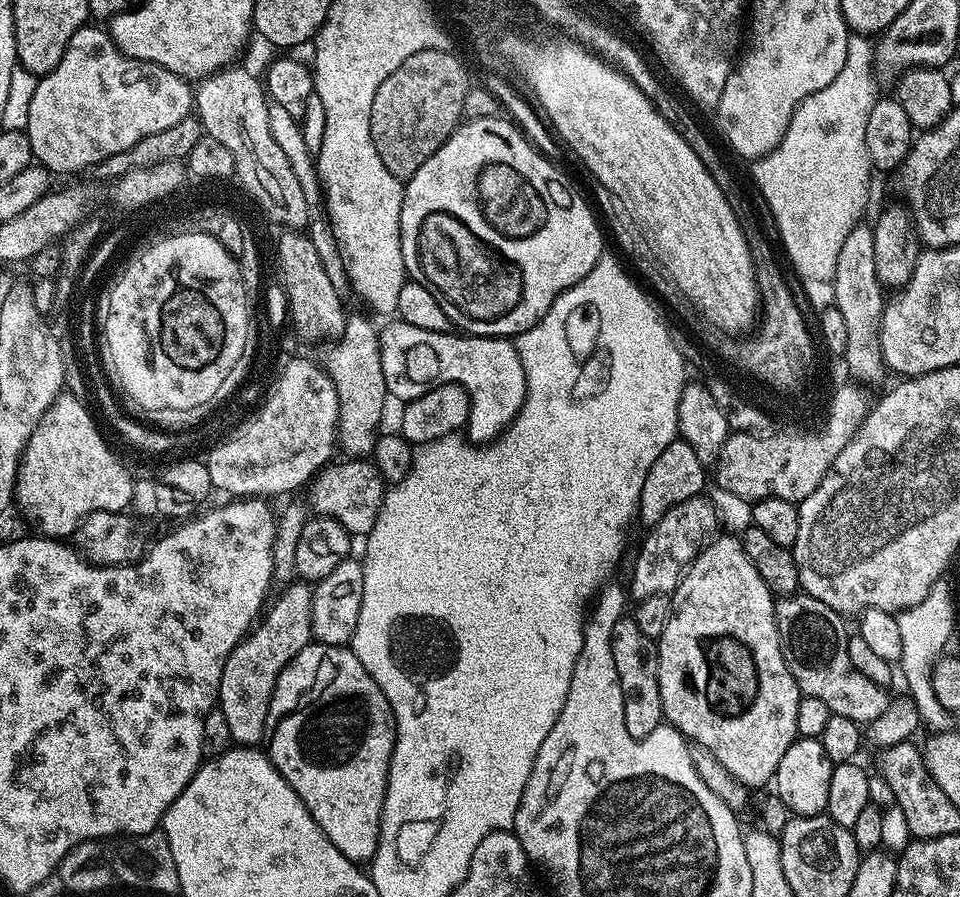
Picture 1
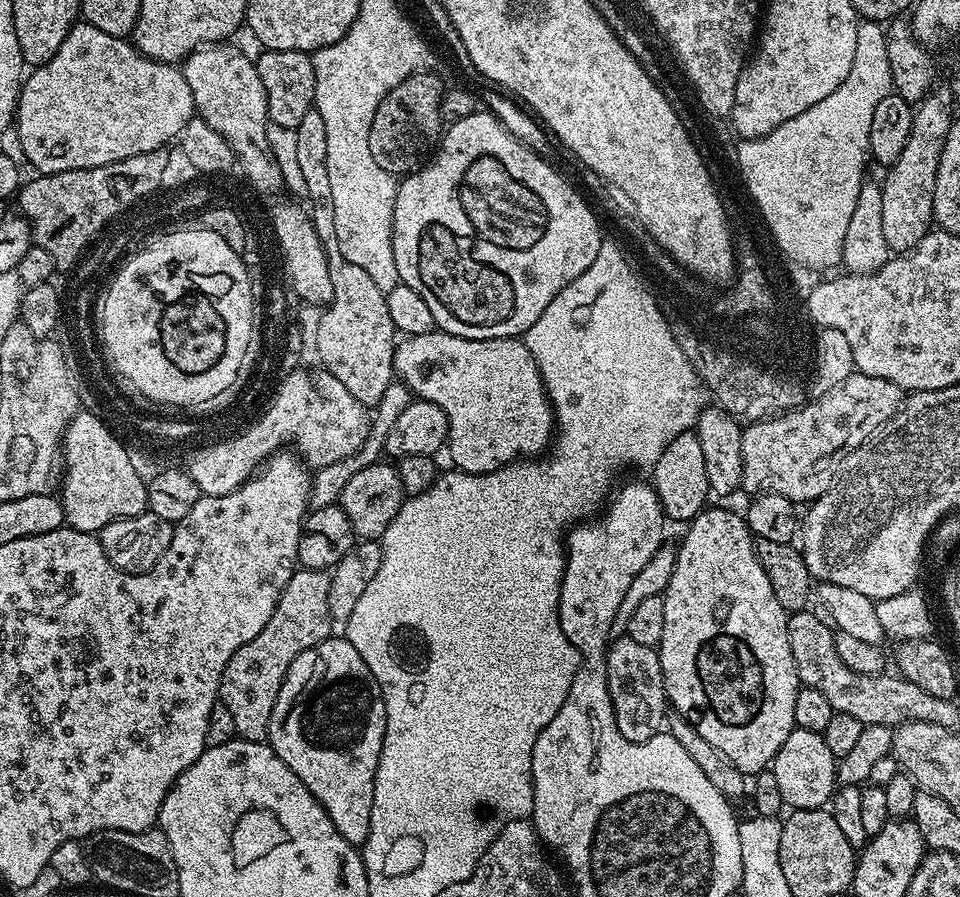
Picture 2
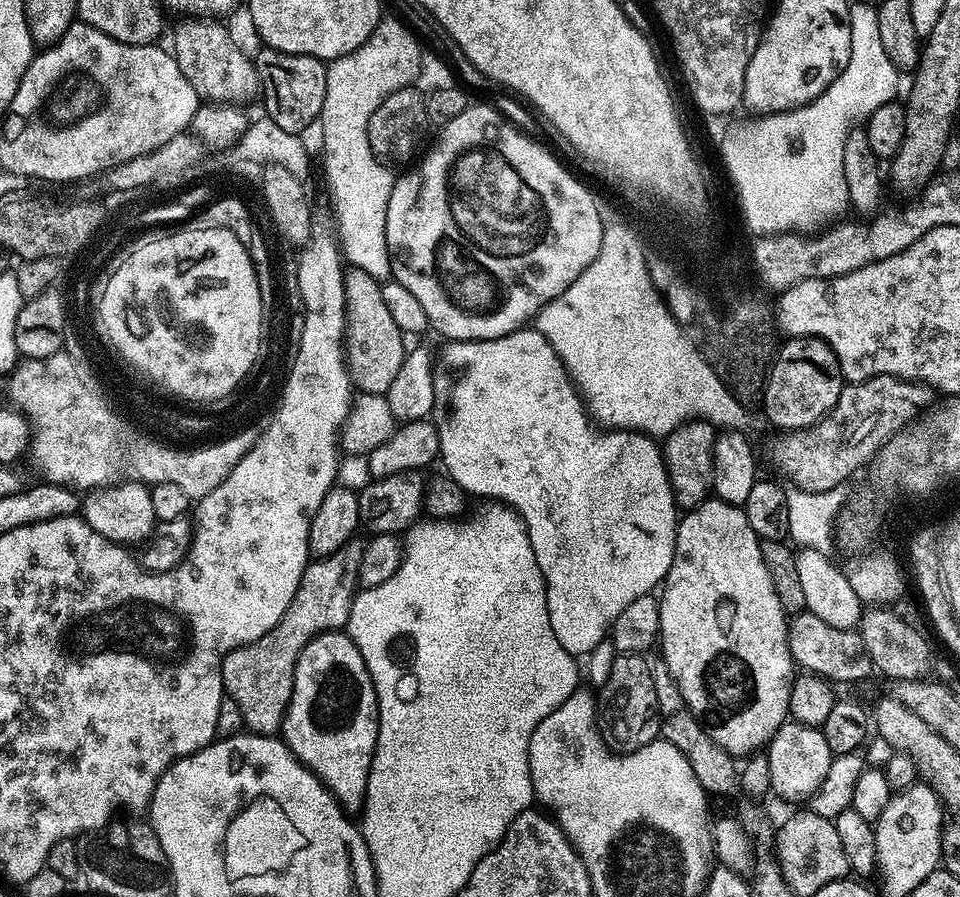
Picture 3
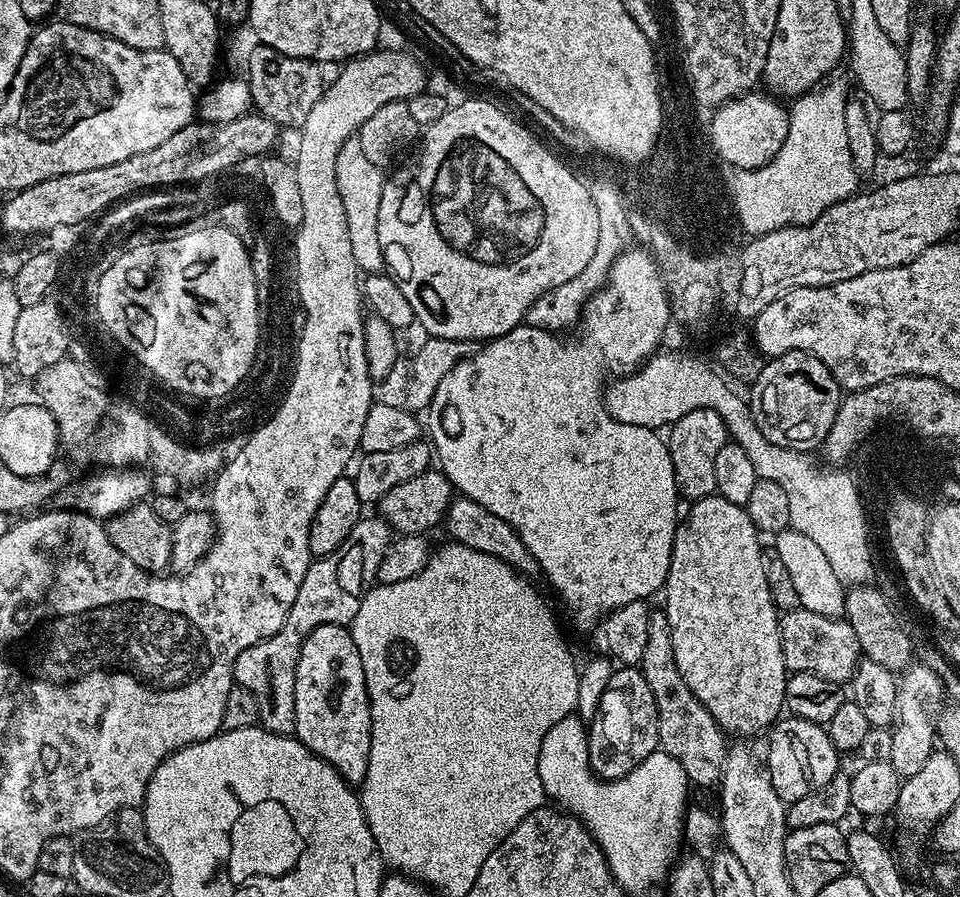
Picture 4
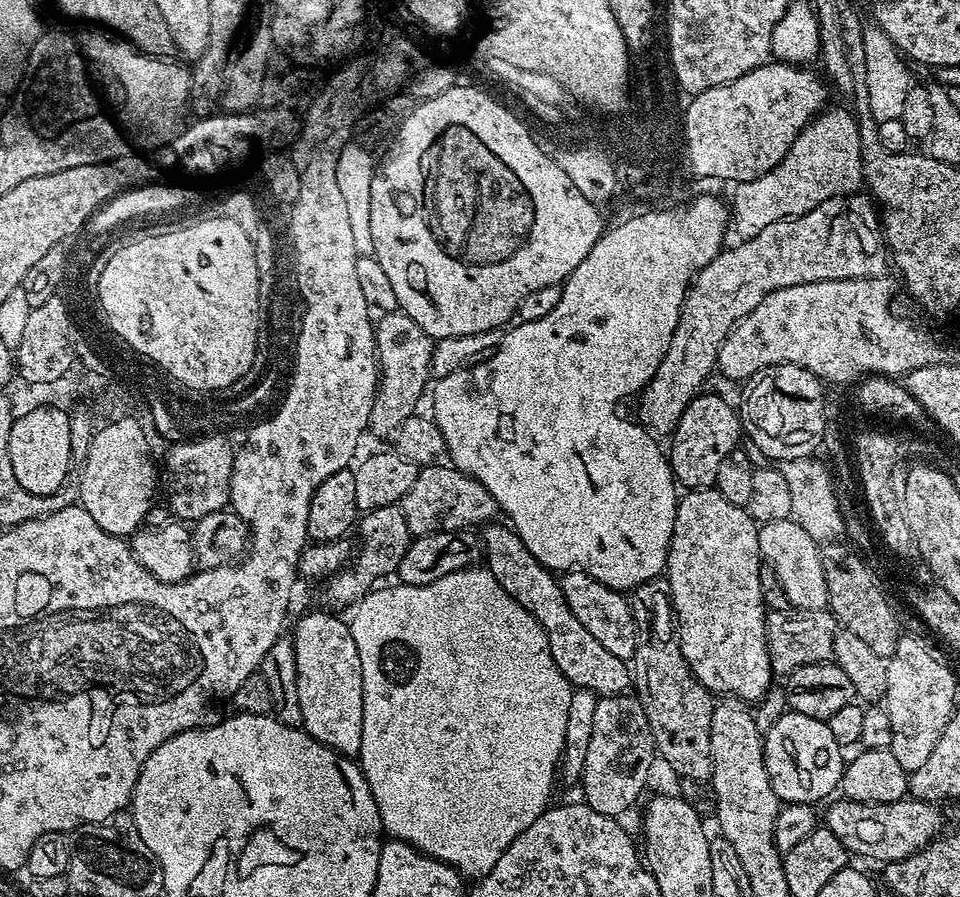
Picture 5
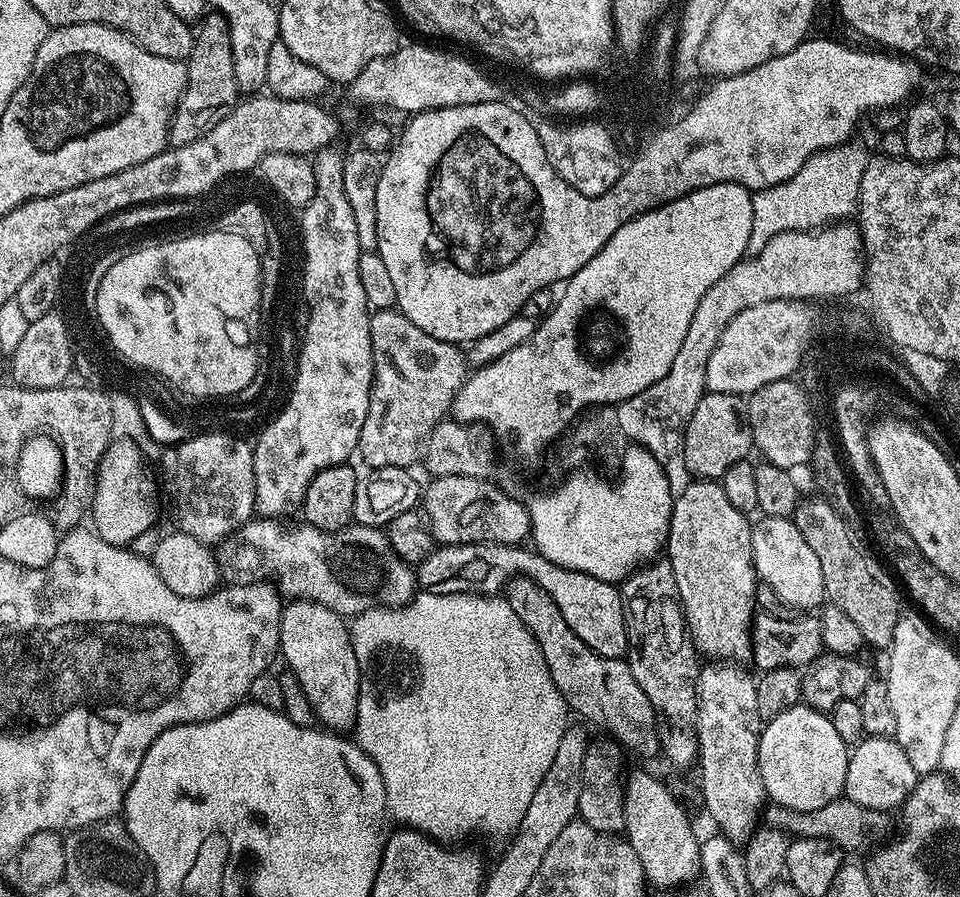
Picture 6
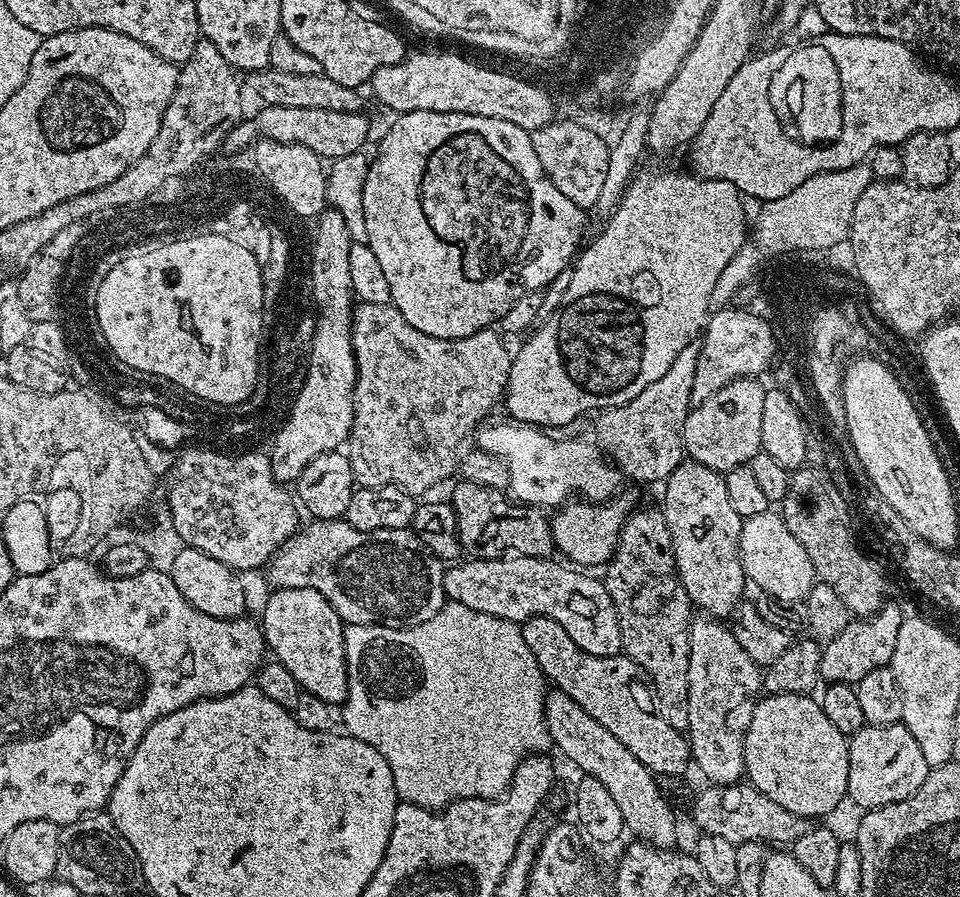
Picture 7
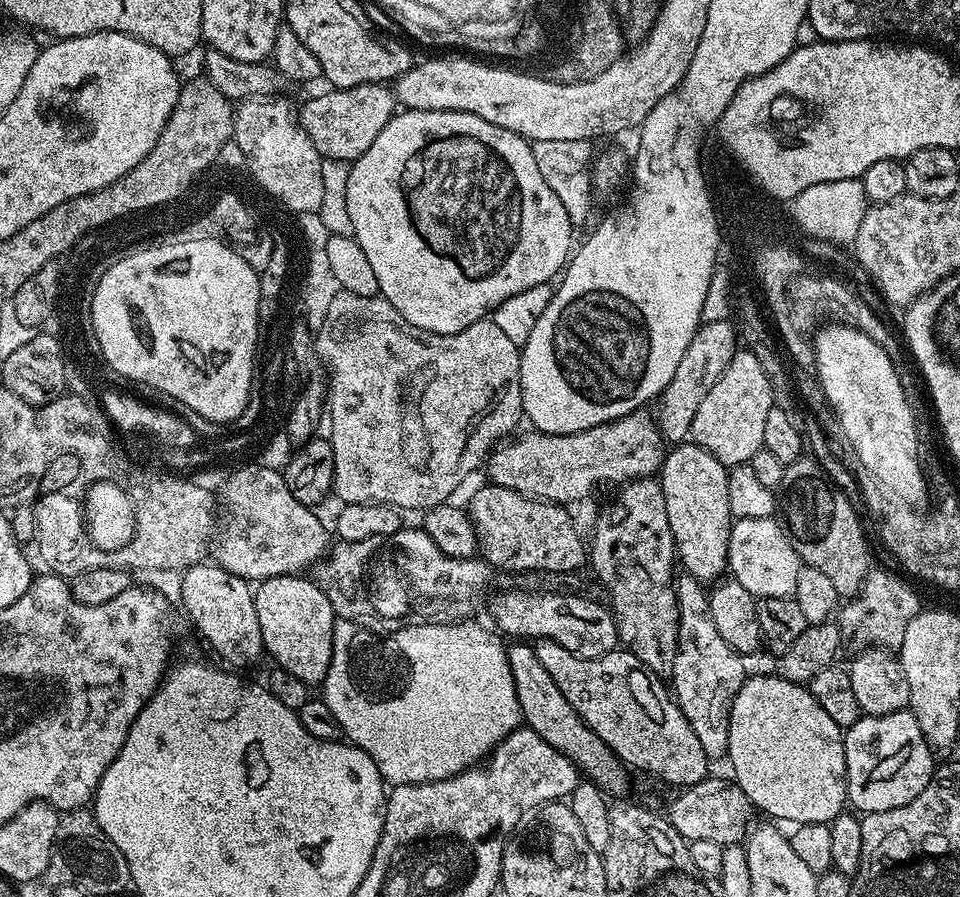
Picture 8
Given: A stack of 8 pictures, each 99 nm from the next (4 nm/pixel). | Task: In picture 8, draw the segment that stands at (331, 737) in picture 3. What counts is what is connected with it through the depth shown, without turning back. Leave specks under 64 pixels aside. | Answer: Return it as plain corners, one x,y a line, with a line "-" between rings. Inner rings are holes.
287,575
270,577
261,580
255,585
254,599
256,601
256,613
258,614
258,626
262,626
262,642
265,653
272,655
272,664
277,668
290,670
294,678
302,678
310,686
323,685
326,674
330,670
330,658
332,657
332,639
334,638
334,626
338,619
332,608
330,598
316,584
315,579
303,580
303,575

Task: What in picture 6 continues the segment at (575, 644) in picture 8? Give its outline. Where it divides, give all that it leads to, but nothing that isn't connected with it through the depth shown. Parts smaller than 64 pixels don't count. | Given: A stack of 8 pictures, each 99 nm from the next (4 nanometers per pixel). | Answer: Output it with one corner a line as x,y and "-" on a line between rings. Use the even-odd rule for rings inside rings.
445,544
433,547
432,553
415,565
416,581
426,592
478,592
496,594
507,585
508,581
525,576
538,585
543,592
554,598
558,610
562,610
562,618
566,618
566,626
586,642
598,654
603,656
623,657
628,650
628,623
624,621
624,599
620,597
620,589
615,583
599,580
585,572
575,572
569,568
550,562
545,556
528,546
510,544

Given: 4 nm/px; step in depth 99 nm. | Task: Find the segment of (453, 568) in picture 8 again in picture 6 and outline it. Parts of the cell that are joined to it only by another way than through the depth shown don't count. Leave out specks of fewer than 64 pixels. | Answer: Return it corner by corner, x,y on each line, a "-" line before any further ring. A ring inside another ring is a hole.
253,518
248,520
242,527
237,528
233,535
221,540
215,549
221,581
227,582
228,584
259,584
273,580
281,597
313,600
322,606
326,606
330,610
334,610
339,616
345,618
354,618
358,613
365,612
371,608
399,608
400,605
407,604
413,596
417,595
418,583
416,581
416,573
413,565
407,564
406,561
397,554
392,543
388,541
387,531
370,524
358,524
355,522
349,524
347,528
340,528
337,532
318,530
306,522
300,522
297,528
283,528
280,524
283,523
276,518

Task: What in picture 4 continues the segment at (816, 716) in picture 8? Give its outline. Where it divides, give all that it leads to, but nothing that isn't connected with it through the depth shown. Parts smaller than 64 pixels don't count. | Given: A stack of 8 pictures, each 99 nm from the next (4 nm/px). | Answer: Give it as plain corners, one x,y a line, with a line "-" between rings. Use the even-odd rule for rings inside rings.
781,719
771,729
773,732
768,740
766,771
780,799
791,802
814,790
825,788
830,778
838,775
839,768
836,767
839,766
841,757
821,725
811,724
808,720
787,719

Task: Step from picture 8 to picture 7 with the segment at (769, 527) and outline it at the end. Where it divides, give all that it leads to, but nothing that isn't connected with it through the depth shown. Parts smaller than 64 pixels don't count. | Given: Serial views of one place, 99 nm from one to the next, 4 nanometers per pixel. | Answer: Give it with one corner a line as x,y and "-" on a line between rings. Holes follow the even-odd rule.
769,510
754,514
754,518
743,521
740,526
740,561
744,575
749,581
757,584
760,592
770,594
783,600
803,601
818,577
810,562
810,554
790,534
783,515
779,511

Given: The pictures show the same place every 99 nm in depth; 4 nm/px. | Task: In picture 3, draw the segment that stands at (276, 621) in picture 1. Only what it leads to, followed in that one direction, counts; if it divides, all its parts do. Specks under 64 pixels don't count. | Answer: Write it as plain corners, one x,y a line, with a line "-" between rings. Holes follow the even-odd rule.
353,538
333,556
313,559
304,569
298,590
286,606
286,614
262,638
230,650
222,662
224,691
242,710
245,729
258,736
276,736
283,729
284,715
294,690
294,670
300,651
323,632
335,632
348,623
352,598
358,591
356,575
365,541

